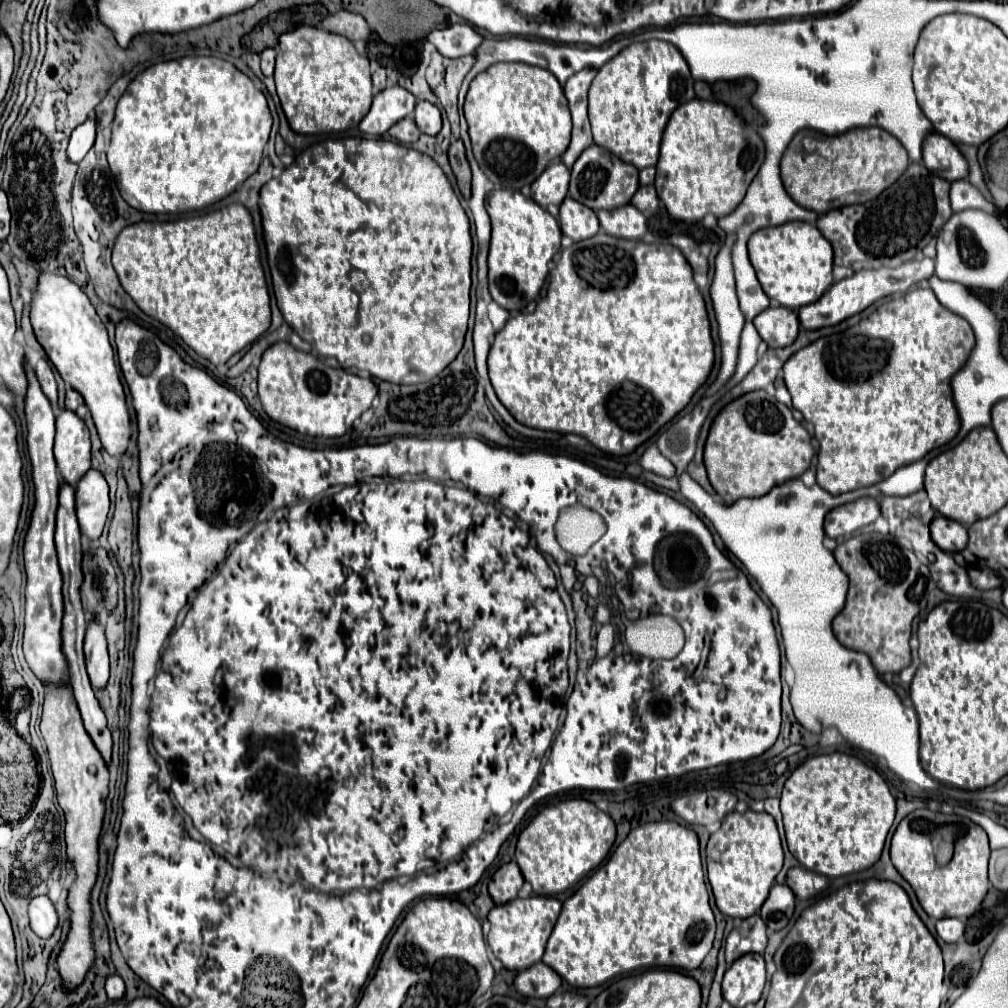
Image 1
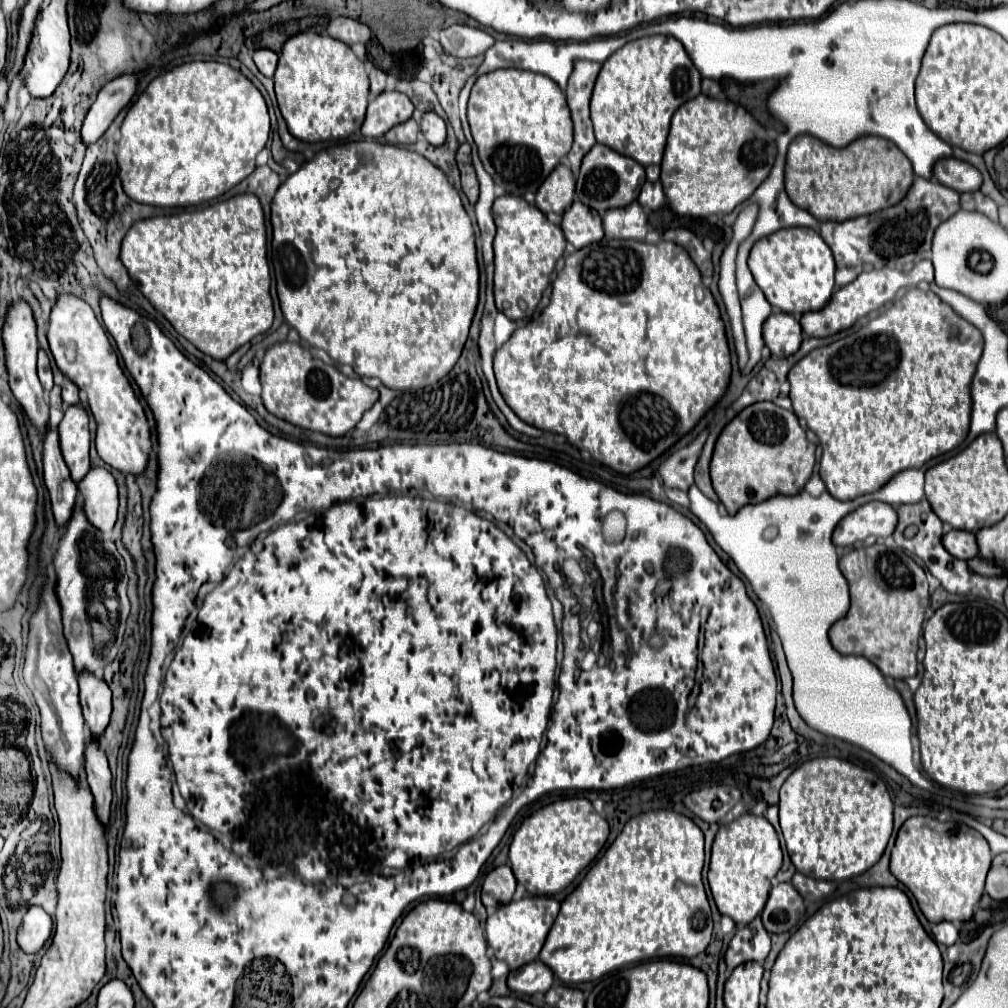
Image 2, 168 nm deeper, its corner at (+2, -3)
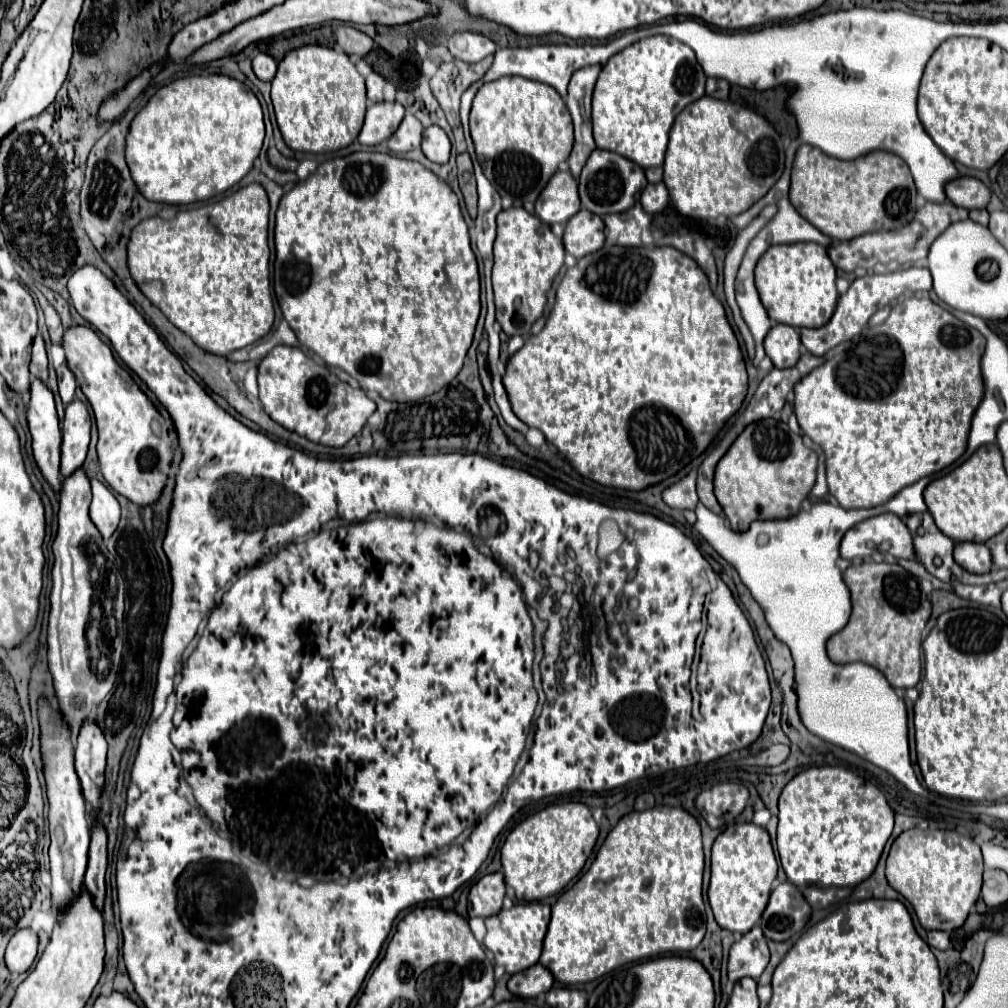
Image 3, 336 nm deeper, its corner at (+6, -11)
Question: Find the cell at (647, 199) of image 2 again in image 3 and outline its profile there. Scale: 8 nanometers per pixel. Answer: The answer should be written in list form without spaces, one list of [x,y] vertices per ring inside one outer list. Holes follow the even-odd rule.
[[[648,183],[644,193],[642,193],[642,207],[648,211],[648,213],[656,213],[656,211],[662,211],[668,203],[668,189],[664,183]]]

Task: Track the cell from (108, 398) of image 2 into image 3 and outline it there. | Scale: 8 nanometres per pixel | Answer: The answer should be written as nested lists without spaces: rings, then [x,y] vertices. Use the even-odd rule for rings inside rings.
[[[70,327],[64,333],[66,361],[84,395],[88,397],[98,425],[98,459],[108,487],[138,507],[154,505],[166,487],[172,465],[168,419],[154,407],[132,375],[114,359],[112,349],[90,329]]]

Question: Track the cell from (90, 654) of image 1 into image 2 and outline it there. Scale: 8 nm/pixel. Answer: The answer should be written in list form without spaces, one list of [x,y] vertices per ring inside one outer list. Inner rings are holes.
[[[80,673],[80,703],[84,711],[84,719],[94,737],[100,737],[104,727],[108,725],[110,711],[112,711],[112,691],[104,677]]]

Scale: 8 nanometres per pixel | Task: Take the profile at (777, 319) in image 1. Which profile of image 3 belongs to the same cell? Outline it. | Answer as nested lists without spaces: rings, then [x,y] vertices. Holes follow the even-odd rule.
[[[774,325],[764,339],[764,349],[774,367],[790,369],[800,359],[800,335],[794,327]]]

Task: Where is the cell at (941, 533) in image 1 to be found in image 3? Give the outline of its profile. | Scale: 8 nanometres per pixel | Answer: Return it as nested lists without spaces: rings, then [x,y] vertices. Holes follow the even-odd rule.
[[[960,543],[954,549],[954,559],[970,573],[986,573],[992,569],[992,553],[984,543]]]

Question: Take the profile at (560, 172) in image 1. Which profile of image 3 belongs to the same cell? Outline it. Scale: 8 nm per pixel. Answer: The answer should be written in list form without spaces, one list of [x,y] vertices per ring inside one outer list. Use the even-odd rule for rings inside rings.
[[[558,171],[552,175],[540,197],[536,199],[536,215],[548,223],[568,223],[572,215],[580,211],[578,181],[570,171]]]

